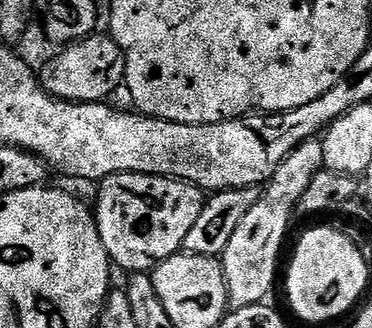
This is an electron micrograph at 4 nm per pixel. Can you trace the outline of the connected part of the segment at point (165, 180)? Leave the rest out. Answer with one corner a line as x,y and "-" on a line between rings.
137,172
108,176
105,180
99,181
98,188
100,193
96,196
96,208
94,204
96,229
102,238
102,246
106,246
108,259
117,269
125,268
125,273
128,274
151,273
157,264
181,251
186,242
186,234
190,234
198,214
202,214
206,199
201,189
186,180
173,180
170,176
151,176

